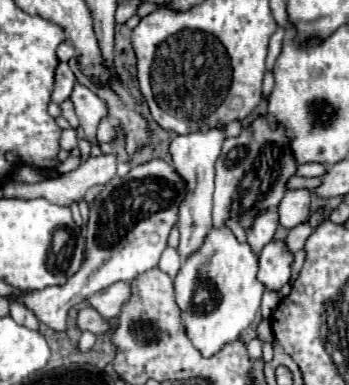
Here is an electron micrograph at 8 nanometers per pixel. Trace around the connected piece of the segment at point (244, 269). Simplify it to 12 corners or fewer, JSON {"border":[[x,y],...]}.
{"border":[[227,228],[175,276],[193,346],[257,337],[259,256]]}

